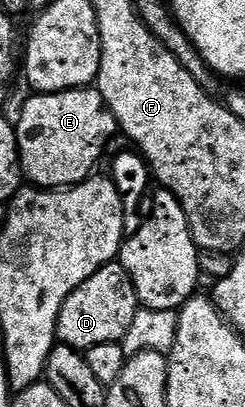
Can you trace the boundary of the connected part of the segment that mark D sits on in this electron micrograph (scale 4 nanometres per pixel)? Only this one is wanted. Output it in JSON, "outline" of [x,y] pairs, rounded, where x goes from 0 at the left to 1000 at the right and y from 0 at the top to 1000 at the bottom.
{"outline":[[[482,644],[437,649],[363,688],[335,693],[335,703],[306,708],[286,732],[269,732],[237,771],[229,833],[241,843],[331,860],[416,850],[416,840],[494,843],[576,754],[555,705],[522,666]]]}

